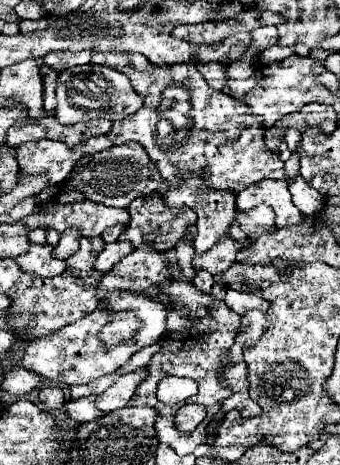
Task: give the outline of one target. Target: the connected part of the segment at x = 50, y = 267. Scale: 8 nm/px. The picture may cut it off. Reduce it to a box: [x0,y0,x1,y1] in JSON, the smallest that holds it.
[19,245,65,277]

